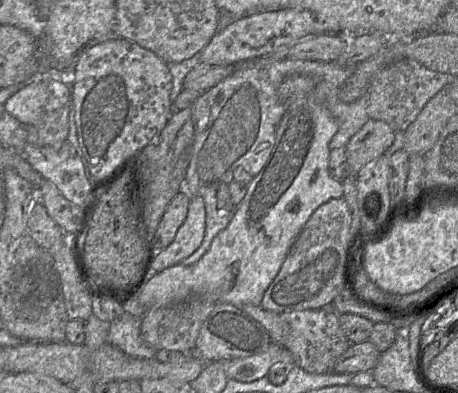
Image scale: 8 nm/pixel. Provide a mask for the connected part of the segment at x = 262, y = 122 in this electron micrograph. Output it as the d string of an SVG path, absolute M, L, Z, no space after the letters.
M259 57L248 59L236 65L231 75L220 81L215 86L203 92L192 104L192 119L194 124L194 141L190 163L186 176L182 182L180 192L185 192L190 198L200 196L204 200L206 211L206 228L203 241L199 248L179 264L193 265L208 251L214 237L232 220L235 210L226 210L217 206L217 192L222 183L234 180L233 171L236 167L244 167L251 175L257 175L267 163L275 144L276 129L287 110L286 104L279 94L280 84L292 76L305 75L312 80L312 97L323 105L338 124L338 131L332 137L329 147L336 149L345 147L351 137L356 134L369 120L367 114L368 92L352 103L339 100L340 87L353 73L354 67L344 67L336 62L323 62L299 59L267 59Z

